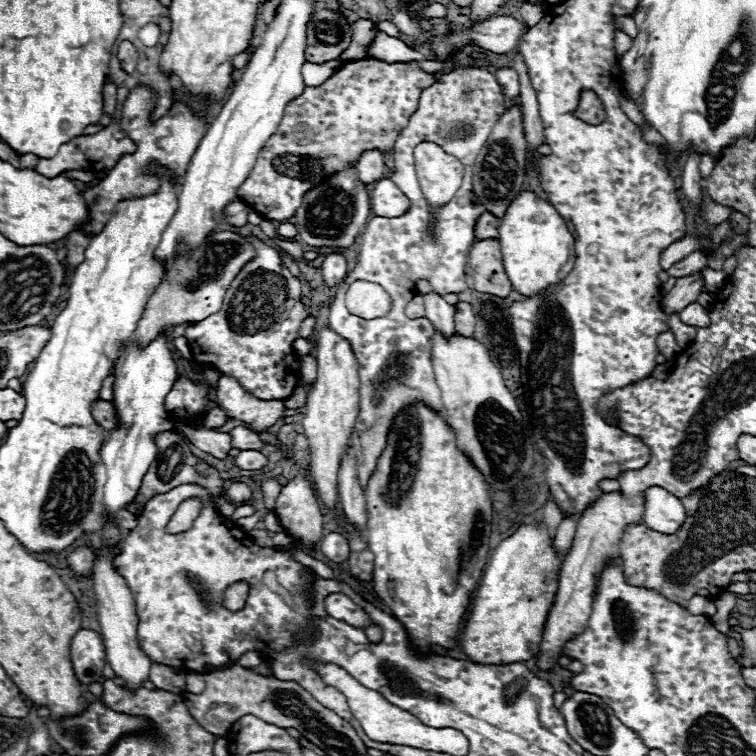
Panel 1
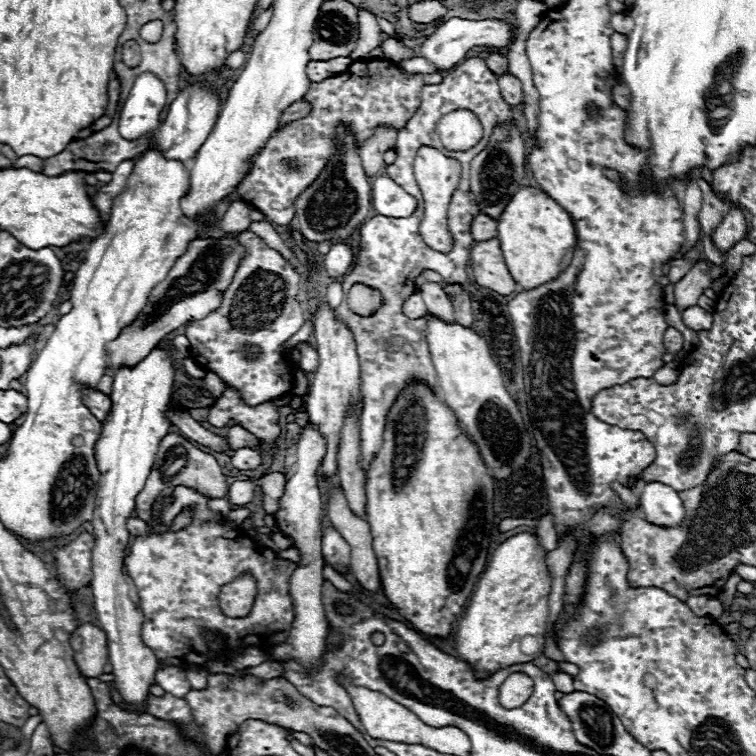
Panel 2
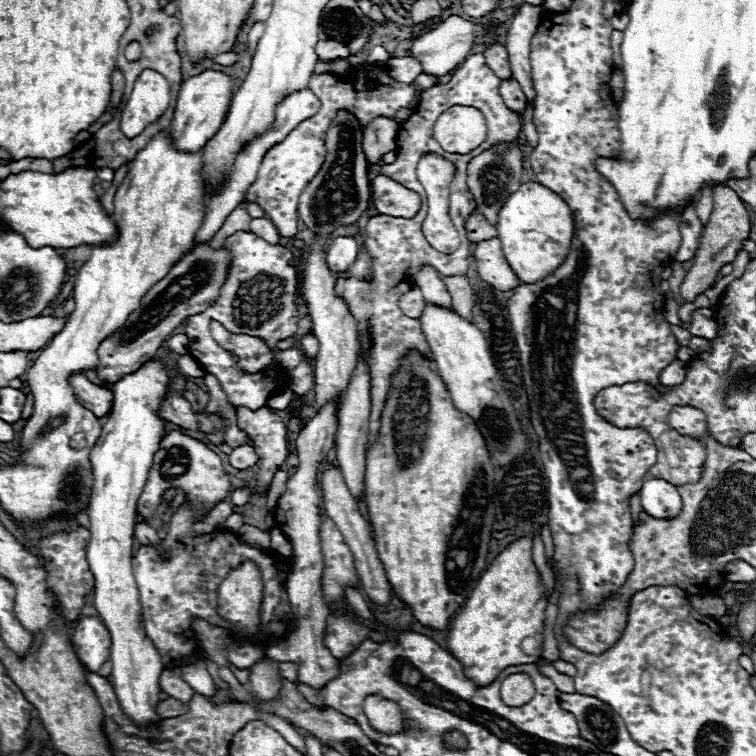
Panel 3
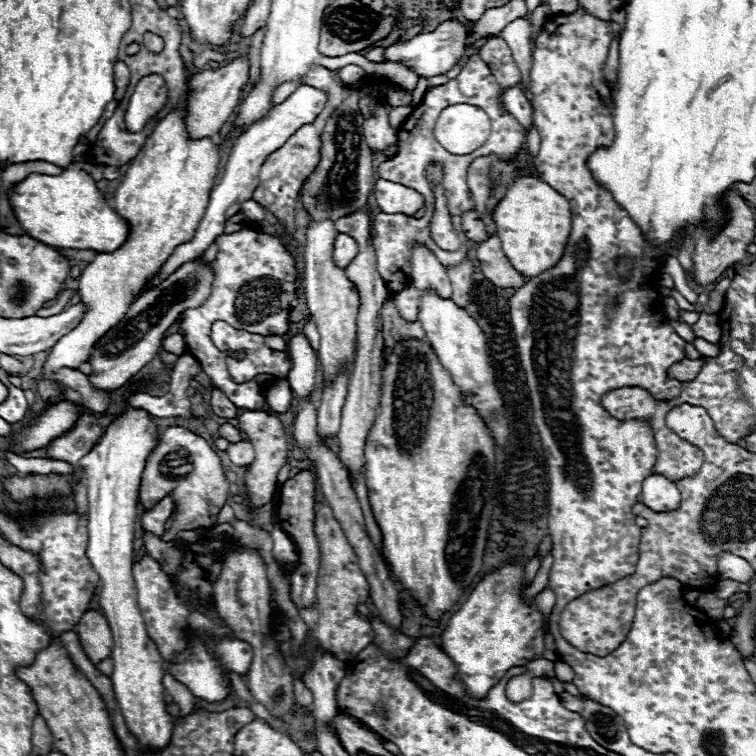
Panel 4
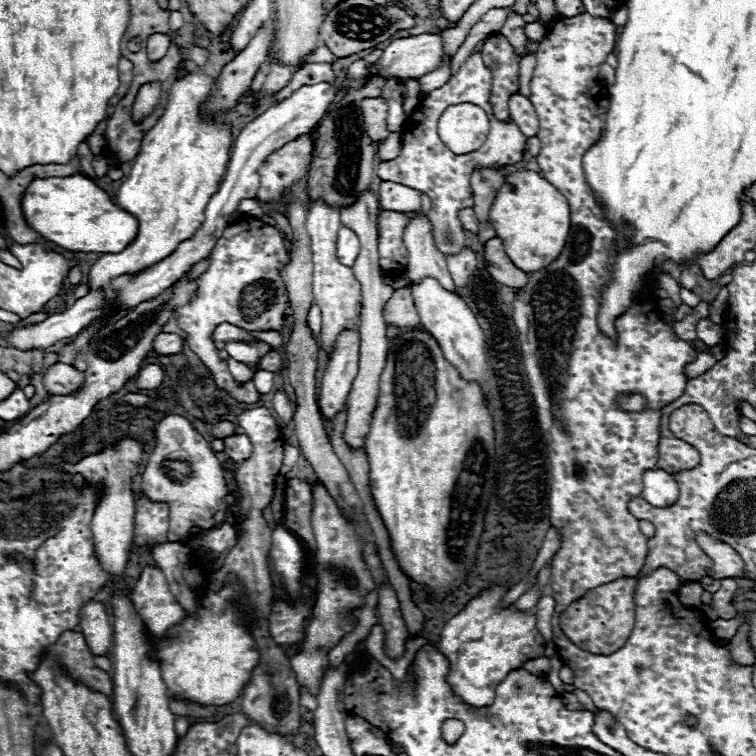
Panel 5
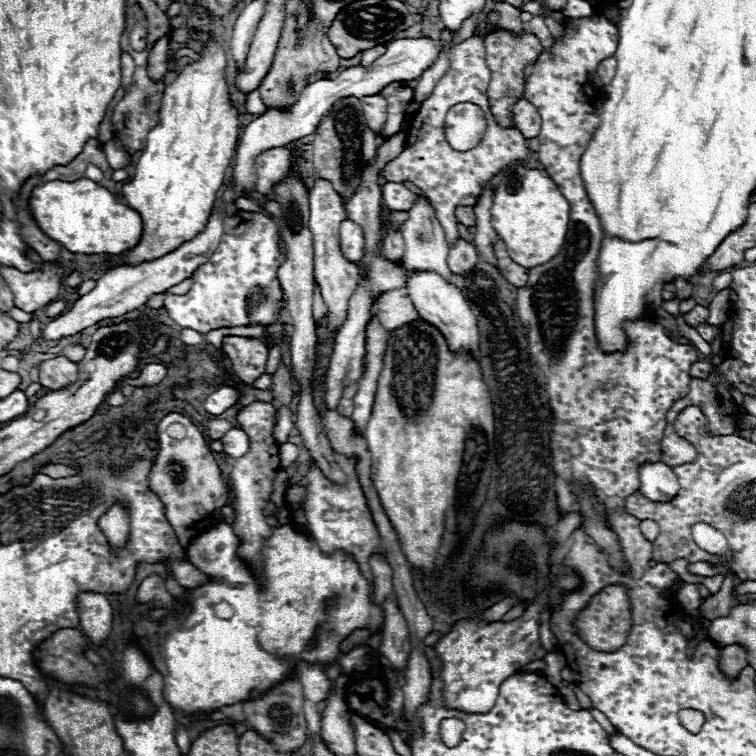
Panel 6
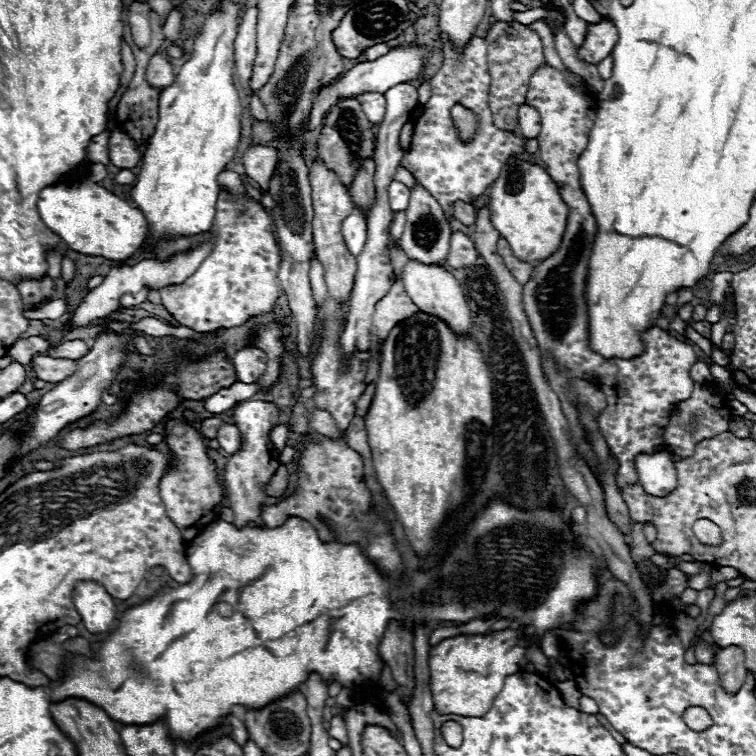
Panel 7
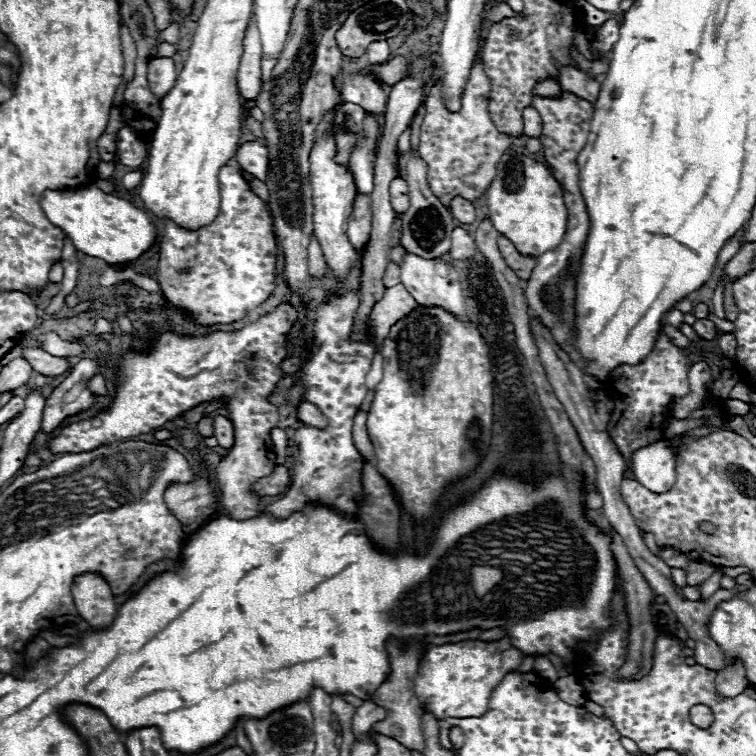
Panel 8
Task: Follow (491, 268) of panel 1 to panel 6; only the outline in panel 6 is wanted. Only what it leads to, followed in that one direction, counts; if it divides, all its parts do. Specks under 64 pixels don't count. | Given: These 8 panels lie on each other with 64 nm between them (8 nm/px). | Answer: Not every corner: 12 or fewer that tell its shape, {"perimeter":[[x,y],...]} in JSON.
{"perimeter":[[502,240],[494,244],[498,268],[512,286],[528,284],[530,270],[510,258]]}

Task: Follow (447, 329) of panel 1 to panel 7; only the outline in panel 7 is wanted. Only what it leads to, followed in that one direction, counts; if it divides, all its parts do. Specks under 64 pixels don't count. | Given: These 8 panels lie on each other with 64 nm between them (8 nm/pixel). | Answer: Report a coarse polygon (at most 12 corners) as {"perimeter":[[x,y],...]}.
{"perimeter":[[420,182],[400,238],[408,258],[444,266],[452,228]]}

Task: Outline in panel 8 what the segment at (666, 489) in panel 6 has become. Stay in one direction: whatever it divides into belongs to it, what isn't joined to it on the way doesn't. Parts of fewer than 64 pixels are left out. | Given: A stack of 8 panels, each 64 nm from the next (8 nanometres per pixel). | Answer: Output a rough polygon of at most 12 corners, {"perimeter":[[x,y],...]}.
{"perimeter":[[670,440],[632,454],[632,476],[652,492],[676,482]]}

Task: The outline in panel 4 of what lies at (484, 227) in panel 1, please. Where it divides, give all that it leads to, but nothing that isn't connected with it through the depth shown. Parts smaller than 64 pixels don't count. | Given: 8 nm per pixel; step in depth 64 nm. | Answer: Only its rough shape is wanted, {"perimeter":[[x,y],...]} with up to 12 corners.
{"perimeter":[[474,210],[464,212],[462,228],[470,240],[488,240]]}

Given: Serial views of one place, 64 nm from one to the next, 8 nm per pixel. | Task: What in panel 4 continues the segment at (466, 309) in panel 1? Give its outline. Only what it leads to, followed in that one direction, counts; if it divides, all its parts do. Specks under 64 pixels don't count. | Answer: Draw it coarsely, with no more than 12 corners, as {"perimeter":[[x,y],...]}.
{"perimeter":[[464,258],[460,266],[448,268],[452,300],[468,306],[474,264]]}

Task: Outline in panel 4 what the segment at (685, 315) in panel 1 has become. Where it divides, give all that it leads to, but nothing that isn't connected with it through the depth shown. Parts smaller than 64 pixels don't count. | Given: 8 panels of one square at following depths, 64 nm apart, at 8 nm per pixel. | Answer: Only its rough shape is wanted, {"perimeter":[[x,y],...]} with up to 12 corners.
{"perimeter":[[702,312],[692,326],[698,338],[712,344],[720,340],[720,324],[714,314]]}

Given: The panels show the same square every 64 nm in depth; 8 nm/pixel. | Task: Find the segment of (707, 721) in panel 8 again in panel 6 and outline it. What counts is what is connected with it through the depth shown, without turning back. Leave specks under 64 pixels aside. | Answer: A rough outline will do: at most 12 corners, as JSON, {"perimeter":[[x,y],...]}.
{"perimeter":[[686,708],[680,712],[680,722],[686,730],[702,728],[706,716],[700,710]]}

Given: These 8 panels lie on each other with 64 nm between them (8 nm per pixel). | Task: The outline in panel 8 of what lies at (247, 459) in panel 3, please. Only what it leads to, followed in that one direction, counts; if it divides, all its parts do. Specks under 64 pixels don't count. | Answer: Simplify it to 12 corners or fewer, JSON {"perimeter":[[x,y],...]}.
{"perimeter":[[224,416],[214,418],[214,438],[226,450],[234,444],[234,426]]}

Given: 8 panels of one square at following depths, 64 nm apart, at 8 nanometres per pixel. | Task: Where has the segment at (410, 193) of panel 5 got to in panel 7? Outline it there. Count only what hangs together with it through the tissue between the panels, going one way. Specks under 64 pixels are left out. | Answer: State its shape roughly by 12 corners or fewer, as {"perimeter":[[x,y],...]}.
{"perimeter":[[398,180],[388,186],[388,198],[394,212],[408,208],[410,188]]}

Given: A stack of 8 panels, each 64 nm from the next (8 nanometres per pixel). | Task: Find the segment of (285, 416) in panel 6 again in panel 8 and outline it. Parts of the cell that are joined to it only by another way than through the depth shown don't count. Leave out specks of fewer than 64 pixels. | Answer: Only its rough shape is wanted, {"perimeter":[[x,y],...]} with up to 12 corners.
{"perimeter":[[282,428],[272,430],[276,462],[284,464],[288,436]]}

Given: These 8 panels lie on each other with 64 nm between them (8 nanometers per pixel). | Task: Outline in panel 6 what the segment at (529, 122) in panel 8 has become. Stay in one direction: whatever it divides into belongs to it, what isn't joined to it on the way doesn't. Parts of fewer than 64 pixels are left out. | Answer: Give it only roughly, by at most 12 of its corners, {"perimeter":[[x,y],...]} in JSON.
{"perimeter":[[524,98],[514,104],[514,126],[524,138],[540,132],[540,114]]}

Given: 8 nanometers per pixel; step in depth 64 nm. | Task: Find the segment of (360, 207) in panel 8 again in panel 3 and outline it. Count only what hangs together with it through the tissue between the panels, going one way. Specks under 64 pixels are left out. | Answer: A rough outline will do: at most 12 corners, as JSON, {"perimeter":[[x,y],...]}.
{"perimeter":[[348,236],[332,240],[328,266],[344,272],[358,256],[358,242]]}

